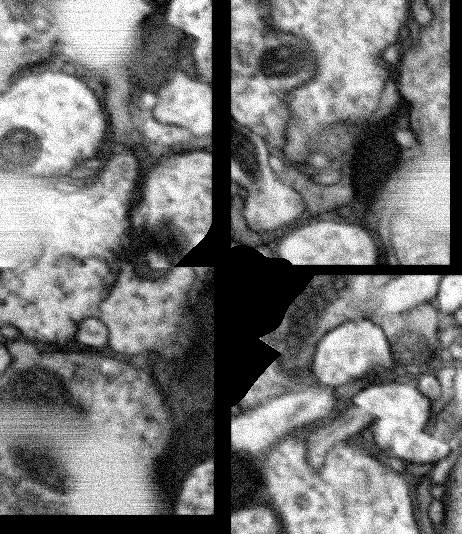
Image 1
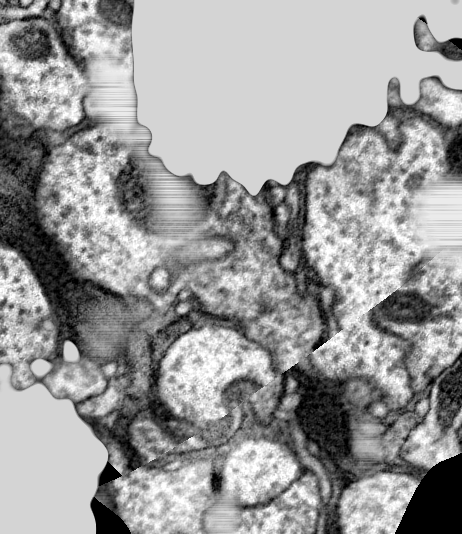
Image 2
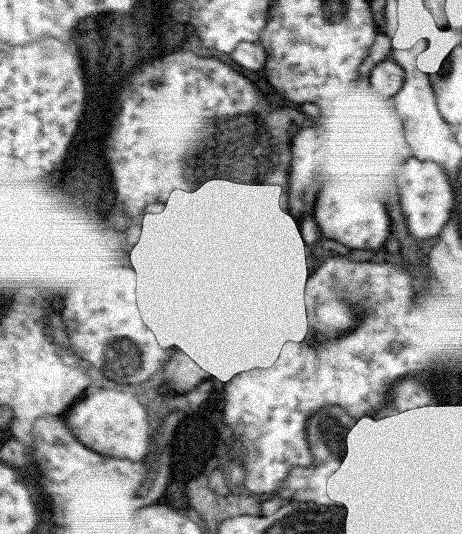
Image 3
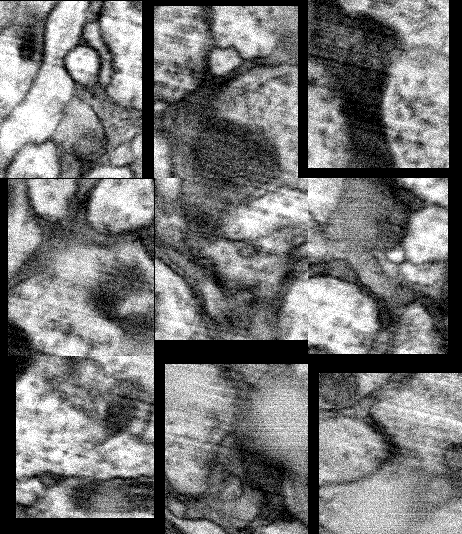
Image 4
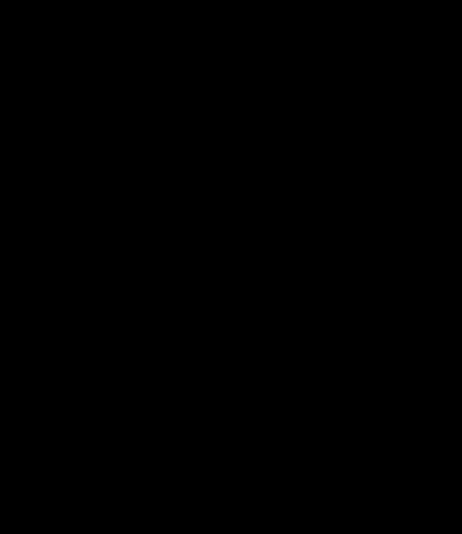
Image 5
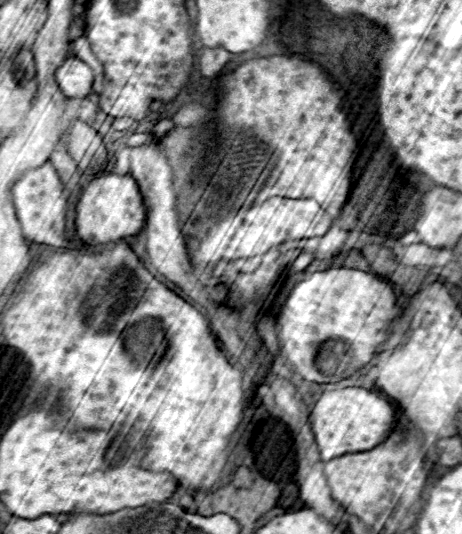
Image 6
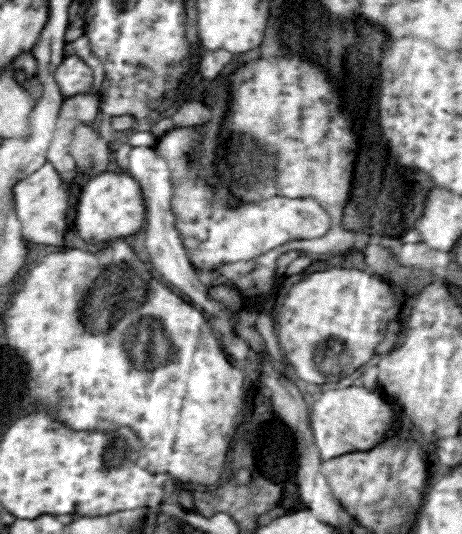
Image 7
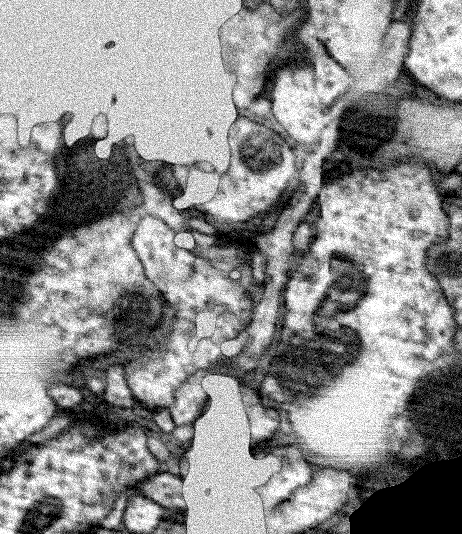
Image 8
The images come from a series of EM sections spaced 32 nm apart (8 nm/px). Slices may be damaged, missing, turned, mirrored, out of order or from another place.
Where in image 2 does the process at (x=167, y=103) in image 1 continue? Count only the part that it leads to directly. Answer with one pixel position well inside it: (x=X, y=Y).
(x=69, y=381)

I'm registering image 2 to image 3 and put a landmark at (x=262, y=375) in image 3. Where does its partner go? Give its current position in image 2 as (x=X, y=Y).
(x=350, y=301)

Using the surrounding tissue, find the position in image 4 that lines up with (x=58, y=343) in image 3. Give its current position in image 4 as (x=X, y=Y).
(x=405, y=377)

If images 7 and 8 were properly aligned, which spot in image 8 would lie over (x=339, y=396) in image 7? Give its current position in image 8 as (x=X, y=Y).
(x=291, y=124)

